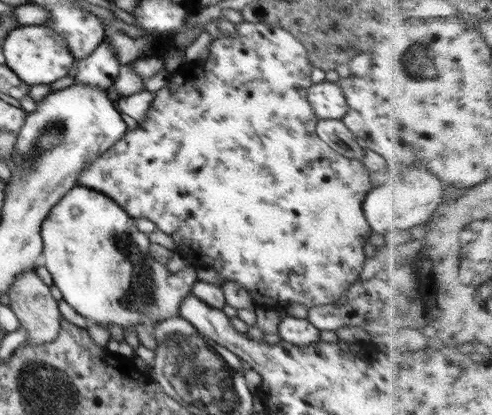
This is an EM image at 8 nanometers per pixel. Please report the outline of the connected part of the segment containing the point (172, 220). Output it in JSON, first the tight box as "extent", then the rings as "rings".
{"extent":[79,21,378,309],"rings":[[[243,21],[243,23],[237,24],[234,37],[220,33],[219,39],[212,41],[210,55],[207,61],[194,61],[187,63],[186,65],[177,68],[176,71],[169,75],[168,83],[155,94],[152,104],[150,105],[149,110],[147,110],[145,118],[143,118],[143,122],[139,123],[135,129],[127,132],[114,147],[111,147],[107,152],[99,155],[98,159],[95,159],[91,164],[85,166],[85,168],[81,170],[81,174],[79,174],[79,186],[85,186],[95,191],[103,192],[103,195],[107,195],[107,197],[113,199],[113,201],[118,203],[119,206],[131,215],[131,217],[136,219],[145,217],[145,219],[153,221],[158,229],[161,229],[163,233],[167,233],[167,235],[173,237],[175,251],[183,256],[183,259],[187,259],[187,263],[190,263],[190,267],[195,269],[198,268],[199,271],[203,271],[203,268],[207,268],[207,271],[217,271],[218,275],[224,281],[236,281],[250,294],[251,298],[253,297],[252,301],[255,301],[257,305],[269,305],[267,307],[271,307],[272,309],[286,309],[288,306],[293,307],[300,303],[310,308],[335,302],[335,300],[342,297],[342,295],[347,294],[351,285],[360,279],[359,274],[361,273],[366,260],[366,246],[369,243],[374,242],[371,226],[363,213],[363,200],[365,200],[367,192],[371,191],[377,183],[378,177],[369,171],[361,160],[355,160],[354,158],[349,159],[343,155],[337,154],[317,135],[316,125],[318,117],[313,113],[313,108],[309,103],[309,99],[307,99],[309,87],[312,85],[310,79],[312,69],[313,66],[307,59],[307,51],[303,46],[303,43],[291,35],[289,31],[285,31],[285,29],[282,29],[280,26],[273,26],[265,23],[250,23]]]}

